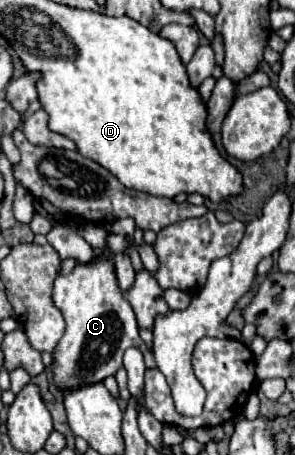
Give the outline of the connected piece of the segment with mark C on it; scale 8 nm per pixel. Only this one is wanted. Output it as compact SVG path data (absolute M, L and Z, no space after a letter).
M99 254L87 264L77 264L69 274L59 274L55 278L53 302L67 322L65 334L53 352L55 384L61 390L93 384L115 374L121 366L123 352L131 346L139 346L139 350L143 350L145 364L149 368L155 366L151 350L139 336L135 312L119 290L115 264L109 256Z

